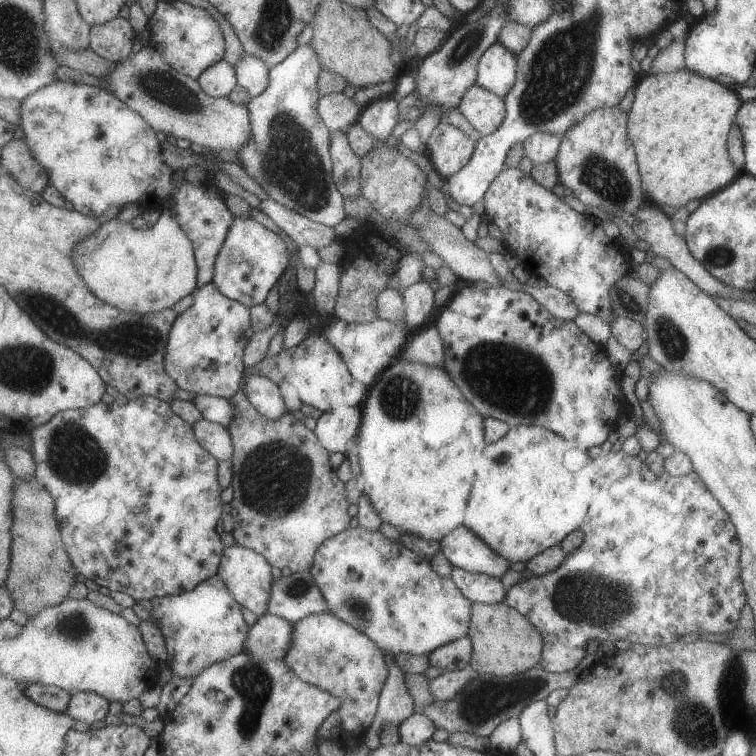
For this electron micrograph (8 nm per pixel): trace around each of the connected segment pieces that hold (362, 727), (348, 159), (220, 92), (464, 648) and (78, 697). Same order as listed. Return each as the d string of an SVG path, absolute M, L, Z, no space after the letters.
M331 612L309 615L295 625L293 644L284 659L301 680L318 686L341 700L341 708L331 714L328 722L321 726L319 742L330 740L335 726L339 726L339 736L341 732L347 732L351 736L365 738L377 718L381 692L390 675L385 651L372 638Z
M332 131L332 159L334 179L344 198L359 198L362 195L362 158L349 142L347 131Z
M223 60L205 70L198 81L209 96L228 97L238 85L238 76L235 66Z
M463 637L434 650L429 655L430 665L444 671L460 671L471 664L473 654L472 638Z
M83 691L72 695L68 710L74 720L81 720L88 724L97 724L107 718L110 700L101 694Z

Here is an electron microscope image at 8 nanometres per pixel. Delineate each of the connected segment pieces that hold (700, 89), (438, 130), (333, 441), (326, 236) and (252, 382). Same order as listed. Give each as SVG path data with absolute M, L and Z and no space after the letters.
M689 69L651 73L637 82L627 113L627 136L632 142L641 186L648 201L678 209L690 200L702 200L727 186L739 173L727 154L726 138L735 121L741 101L736 90L702 77Z
M446 120L433 128L426 155L436 172L444 179L457 174L473 158L473 140Z
M345 406L331 412L324 412L324 415L317 419L314 431L317 433L321 444L323 444L327 450L330 450L331 453L346 453L352 440L360 434L362 424L363 407Z
M273 198L260 200L260 210L268 215L300 247L309 245L319 250L339 240L334 227L311 220L283 206Z
M253 373L244 378L242 387L249 402L252 402L265 418L279 420L287 412L280 386L269 378Z

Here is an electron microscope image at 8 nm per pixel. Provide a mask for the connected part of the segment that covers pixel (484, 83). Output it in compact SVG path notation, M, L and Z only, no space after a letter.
M499 41L493 42L477 62L476 84L505 97L516 77L516 55Z

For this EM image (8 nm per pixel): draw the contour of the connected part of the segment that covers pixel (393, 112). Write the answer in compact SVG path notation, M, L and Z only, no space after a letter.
M391 94L371 100L362 111L358 120L378 144L385 144L391 137L395 126L401 122L399 102Z

